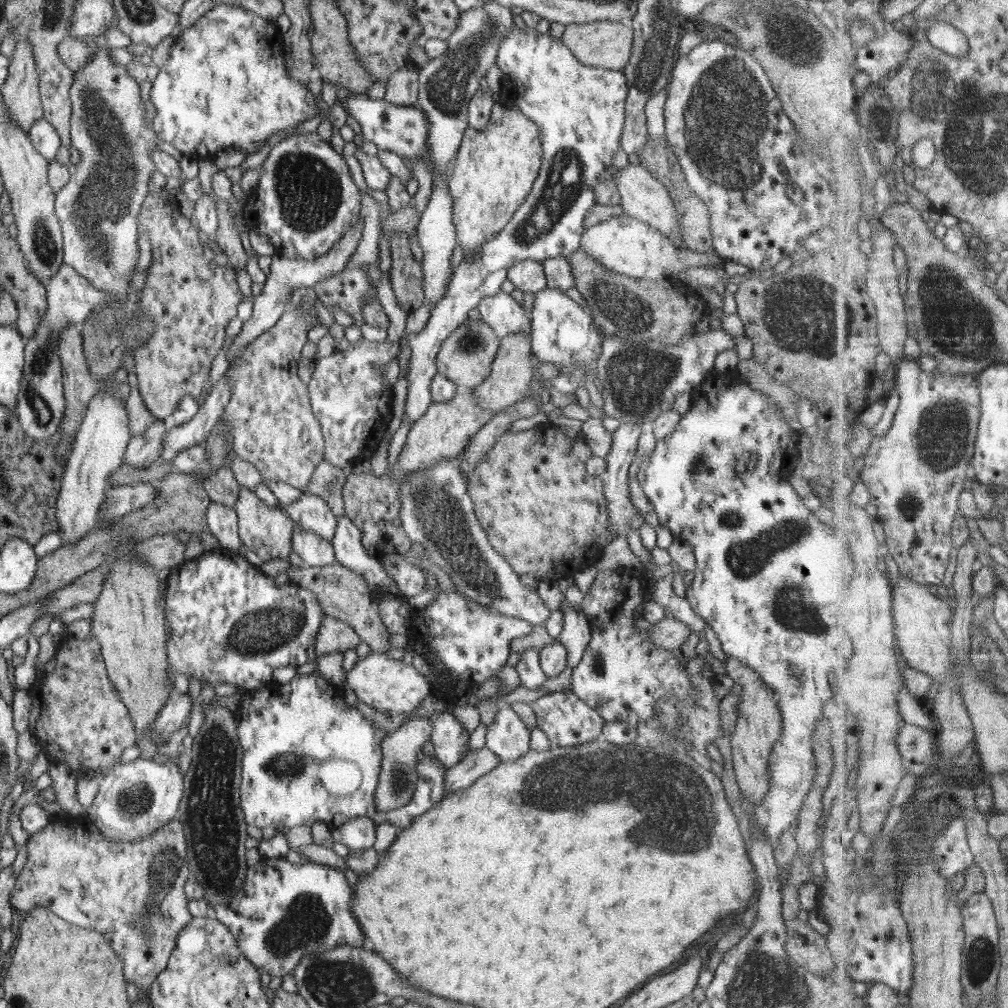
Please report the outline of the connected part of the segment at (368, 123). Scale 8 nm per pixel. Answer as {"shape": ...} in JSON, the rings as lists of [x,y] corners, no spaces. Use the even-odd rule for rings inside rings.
{"shape":[[[356,94],[343,102],[343,108],[345,118],[352,115],[360,124],[365,142],[374,143],[379,151],[398,153],[412,161],[421,160],[429,171],[433,170],[424,142],[428,138],[429,122],[420,105],[398,106],[385,99],[373,100],[365,94]]]}

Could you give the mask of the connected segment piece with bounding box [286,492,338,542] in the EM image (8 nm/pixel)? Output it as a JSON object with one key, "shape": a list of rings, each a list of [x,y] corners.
{"shape":[[[304,492],[300,500],[286,507],[286,513],[305,529],[318,534],[324,542],[330,542],[335,535],[337,519],[329,504],[319,496]]]}

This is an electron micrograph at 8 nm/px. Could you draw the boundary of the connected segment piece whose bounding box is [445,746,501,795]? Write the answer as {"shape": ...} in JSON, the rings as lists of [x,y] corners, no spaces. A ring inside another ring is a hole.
{"shape":[[[488,747],[468,752],[467,755],[445,774],[445,795],[474,784],[501,763],[500,757]]]}

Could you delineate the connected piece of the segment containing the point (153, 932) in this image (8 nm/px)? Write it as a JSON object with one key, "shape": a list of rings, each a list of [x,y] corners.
{"shape":[[[58,816],[40,833],[32,835],[26,846],[28,861],[11,892],[11,907],[22,915],[43,907],[76,928],[90,928],[106,935],[122,960],[127,983],[134,982],[140,993],[147,993],[153,980],[166,969],[180,931],[193,917],[185,892],[190,872],[182,824],[175,818],[158,828],[156,834],[150,834],[150,838],[116,844],[104,838],[93,822],[82,826],[70,818]]]}

